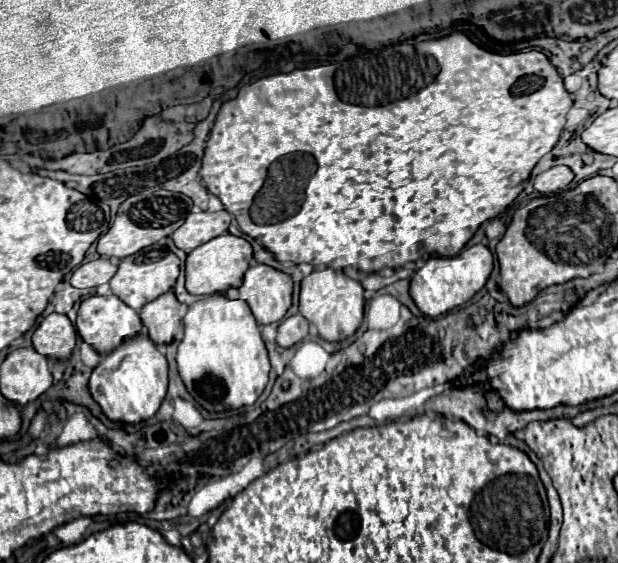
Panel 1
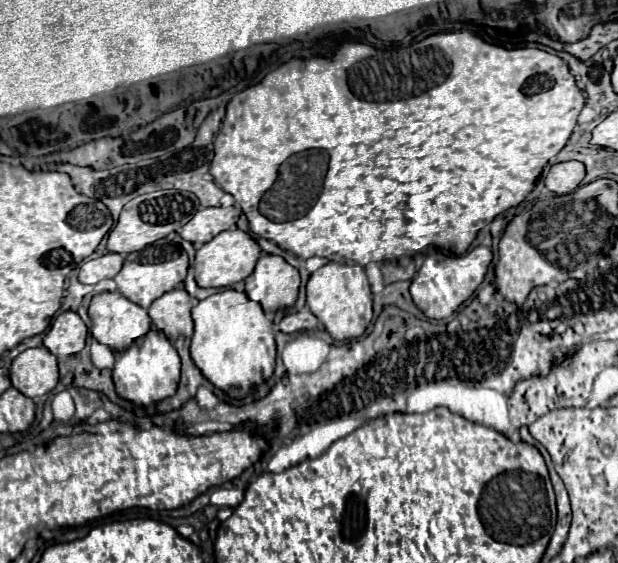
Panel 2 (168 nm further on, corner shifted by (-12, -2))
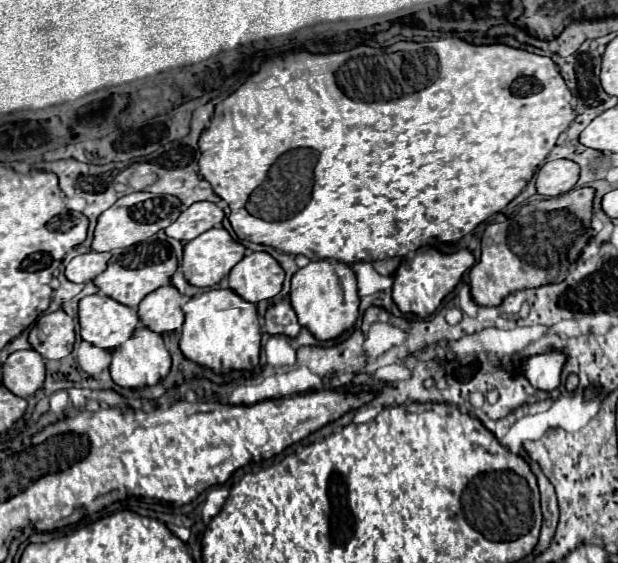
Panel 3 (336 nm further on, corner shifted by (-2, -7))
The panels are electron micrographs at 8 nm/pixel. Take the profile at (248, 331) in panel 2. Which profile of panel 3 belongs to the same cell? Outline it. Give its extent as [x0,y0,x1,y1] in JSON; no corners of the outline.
[180,289,260,375]

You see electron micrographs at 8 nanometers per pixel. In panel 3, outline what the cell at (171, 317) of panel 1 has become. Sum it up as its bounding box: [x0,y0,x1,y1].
[138,285,186,333]

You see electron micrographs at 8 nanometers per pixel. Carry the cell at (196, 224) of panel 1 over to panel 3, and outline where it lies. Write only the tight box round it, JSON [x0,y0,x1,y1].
[164,201,224,243]

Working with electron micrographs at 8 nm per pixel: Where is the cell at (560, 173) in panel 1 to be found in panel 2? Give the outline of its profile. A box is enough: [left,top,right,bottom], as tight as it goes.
[546,160,584,194]

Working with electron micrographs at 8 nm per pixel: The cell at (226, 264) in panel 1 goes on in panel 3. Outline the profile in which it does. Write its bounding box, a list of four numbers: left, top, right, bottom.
[182,227,246,287]

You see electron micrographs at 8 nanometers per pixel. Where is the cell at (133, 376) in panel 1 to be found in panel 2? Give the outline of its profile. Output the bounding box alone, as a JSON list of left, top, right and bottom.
[114,330,180,406]

